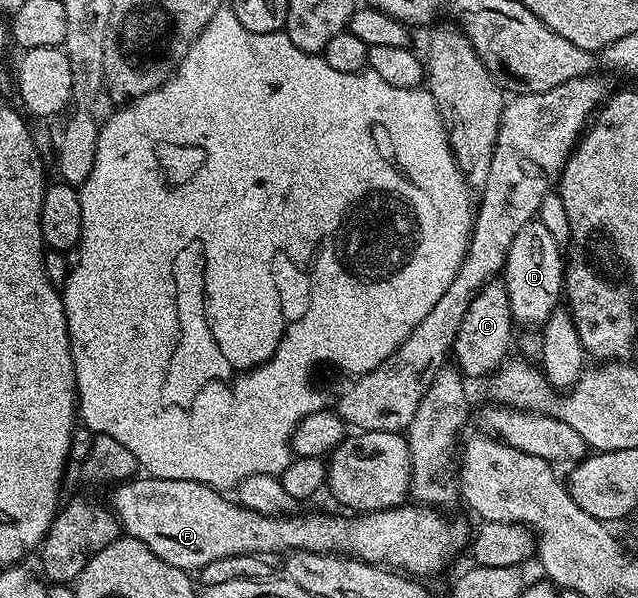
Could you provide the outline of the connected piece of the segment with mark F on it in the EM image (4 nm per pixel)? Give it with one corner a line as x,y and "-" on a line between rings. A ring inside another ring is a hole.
137,477
132,481
118,483
112,488
113,511
121,522
121,527
130,539
143,541
151,553
163,557
176,567
182,567
190,573
196,572
210,561
219,561
221,557
236,555
260,555
262,557
280,556
291,551
324,551
362,559
364,563
388,565
400,569
413,577
437,575
461,550
466,550
471,535
465,532
465,523
461,519
448,519
448,514
431,507
420,505
402,505
386,511
366,511
354,514
353,519
344,519
341,515
260,515
241,506
236,501
228,503
226,496
216,487
208,487
199,481
175,481
174,479
155,479

